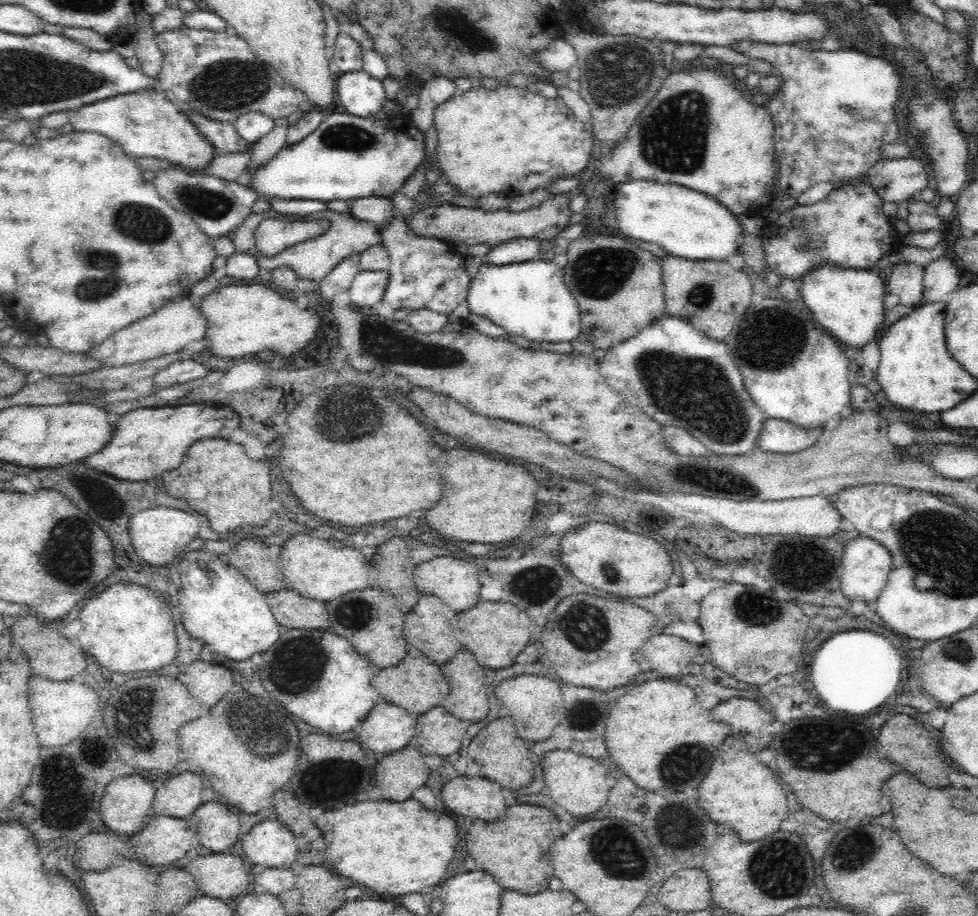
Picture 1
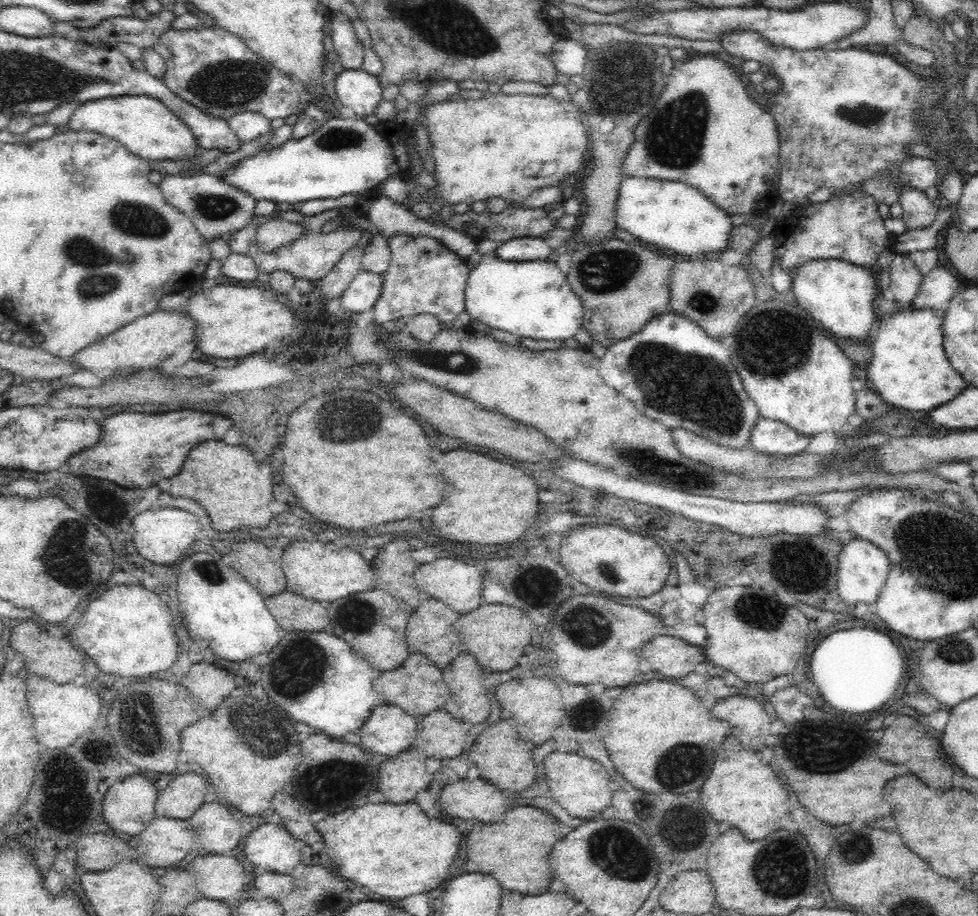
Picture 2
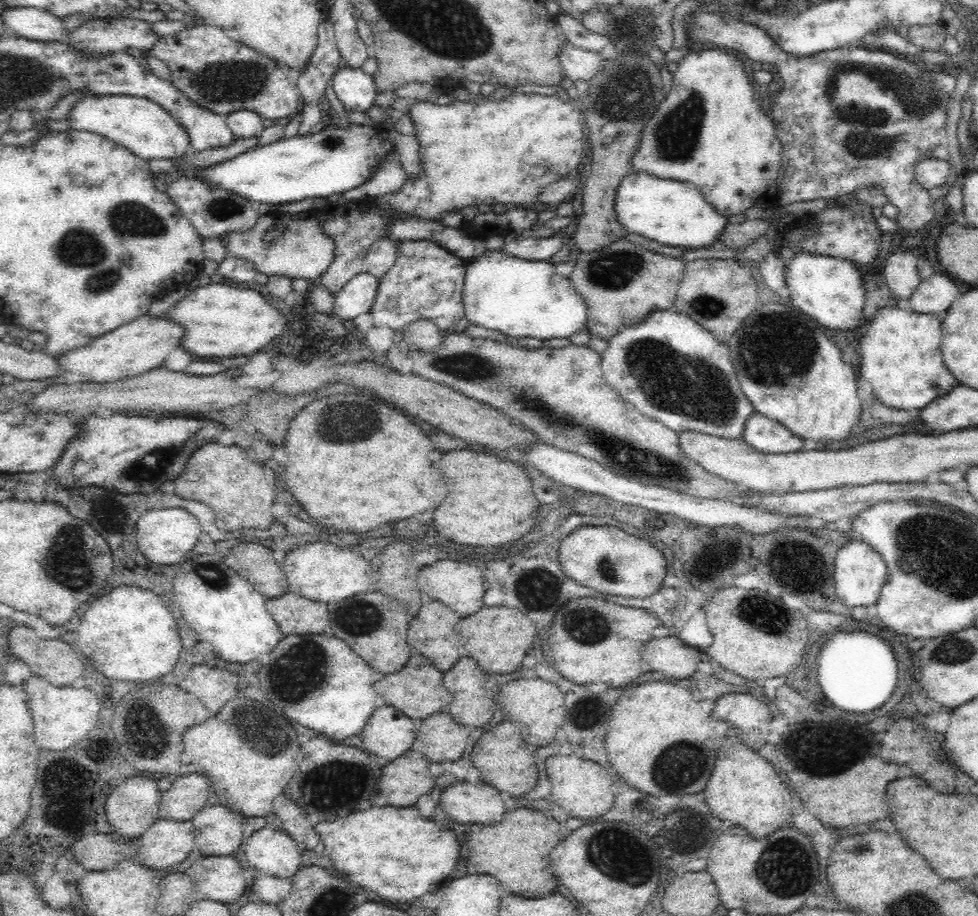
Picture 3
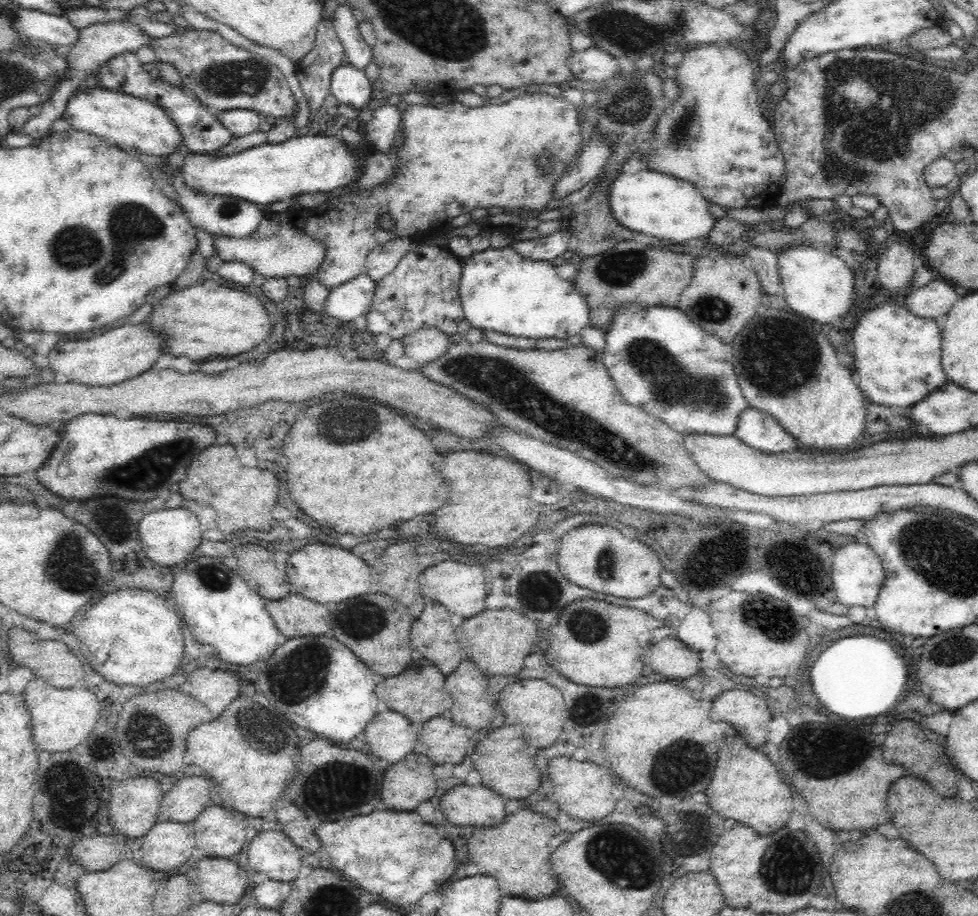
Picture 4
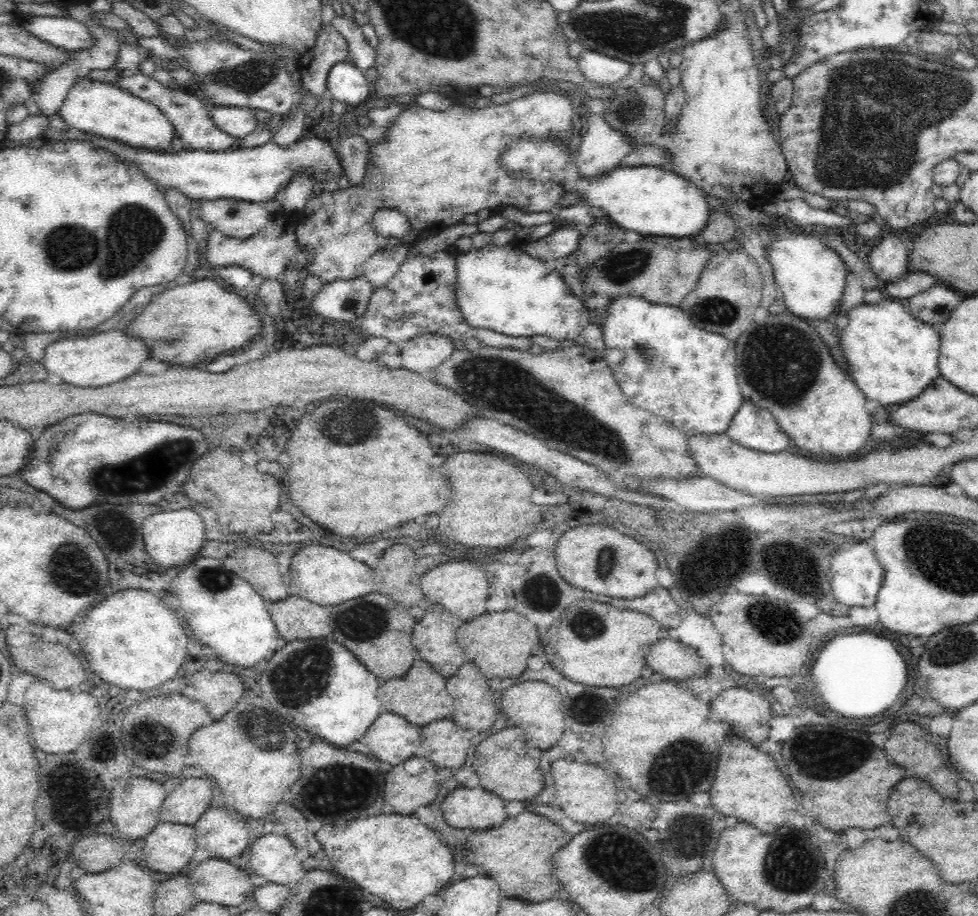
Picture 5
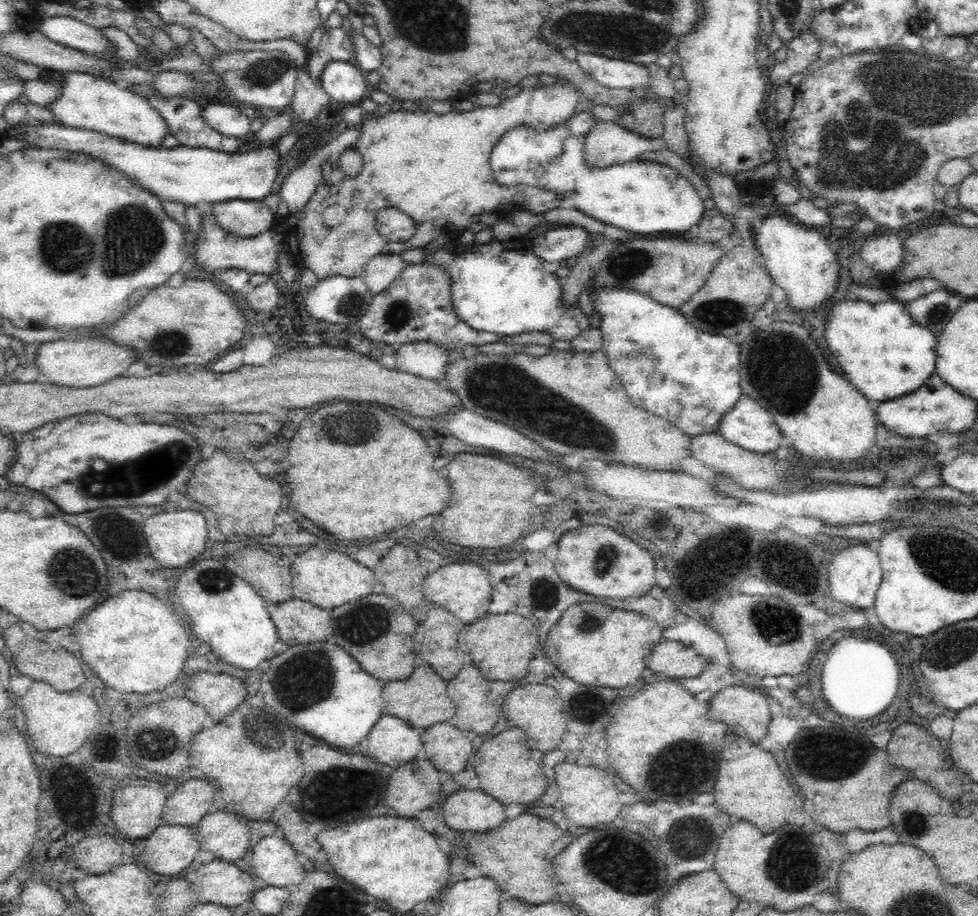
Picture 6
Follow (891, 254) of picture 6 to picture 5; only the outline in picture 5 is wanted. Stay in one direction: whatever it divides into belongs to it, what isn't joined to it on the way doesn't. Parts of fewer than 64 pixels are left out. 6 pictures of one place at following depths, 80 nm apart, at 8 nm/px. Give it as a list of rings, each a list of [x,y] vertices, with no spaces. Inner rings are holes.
[[[886,236],[868,253],[870,267],[883,280],[884,284],[892,280],[903,279],[907,272],[906,246],[898,236]]]

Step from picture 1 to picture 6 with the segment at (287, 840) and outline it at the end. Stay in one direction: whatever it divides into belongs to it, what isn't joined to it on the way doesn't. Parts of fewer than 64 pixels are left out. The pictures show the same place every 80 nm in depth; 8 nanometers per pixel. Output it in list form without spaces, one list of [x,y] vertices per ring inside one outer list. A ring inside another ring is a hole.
[[[282,836],[261,838],[251,855],[249,872],[270,886],[292,889],[304,880],[306,866],[299,863],[297,852]]]

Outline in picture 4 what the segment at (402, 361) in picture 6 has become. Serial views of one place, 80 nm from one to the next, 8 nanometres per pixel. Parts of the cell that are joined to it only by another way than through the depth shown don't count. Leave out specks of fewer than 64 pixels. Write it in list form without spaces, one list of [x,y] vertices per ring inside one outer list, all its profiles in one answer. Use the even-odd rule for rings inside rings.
[[[424,327],[401,339],[406,357],[412,359],[419,369],[442,357],[455,337],[434,327]]]

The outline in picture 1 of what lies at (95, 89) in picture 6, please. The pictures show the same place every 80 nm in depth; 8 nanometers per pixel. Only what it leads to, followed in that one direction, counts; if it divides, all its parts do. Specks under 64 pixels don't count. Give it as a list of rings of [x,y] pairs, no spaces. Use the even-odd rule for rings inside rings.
[[[161,89],[119,94],[86,104],[78,110],[69,111],[69,123],[74,131],[97,132],[111,138],[132,158],[166,158],[176,167],[188,171],[201,172],[214,156],[212,143],[198,133],[180,111],[177,101]]]

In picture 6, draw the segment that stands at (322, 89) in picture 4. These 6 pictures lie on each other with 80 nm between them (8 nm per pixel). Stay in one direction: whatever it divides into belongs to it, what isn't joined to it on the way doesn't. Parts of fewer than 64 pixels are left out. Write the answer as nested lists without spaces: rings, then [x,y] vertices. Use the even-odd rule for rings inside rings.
[[[332,27],[321,30],[316,36],[307,57],[307,69],[311,78],[318,80],[322,68],[328,62],[352,60],[353,42],[350,42],[346,31],[346,27]]]

